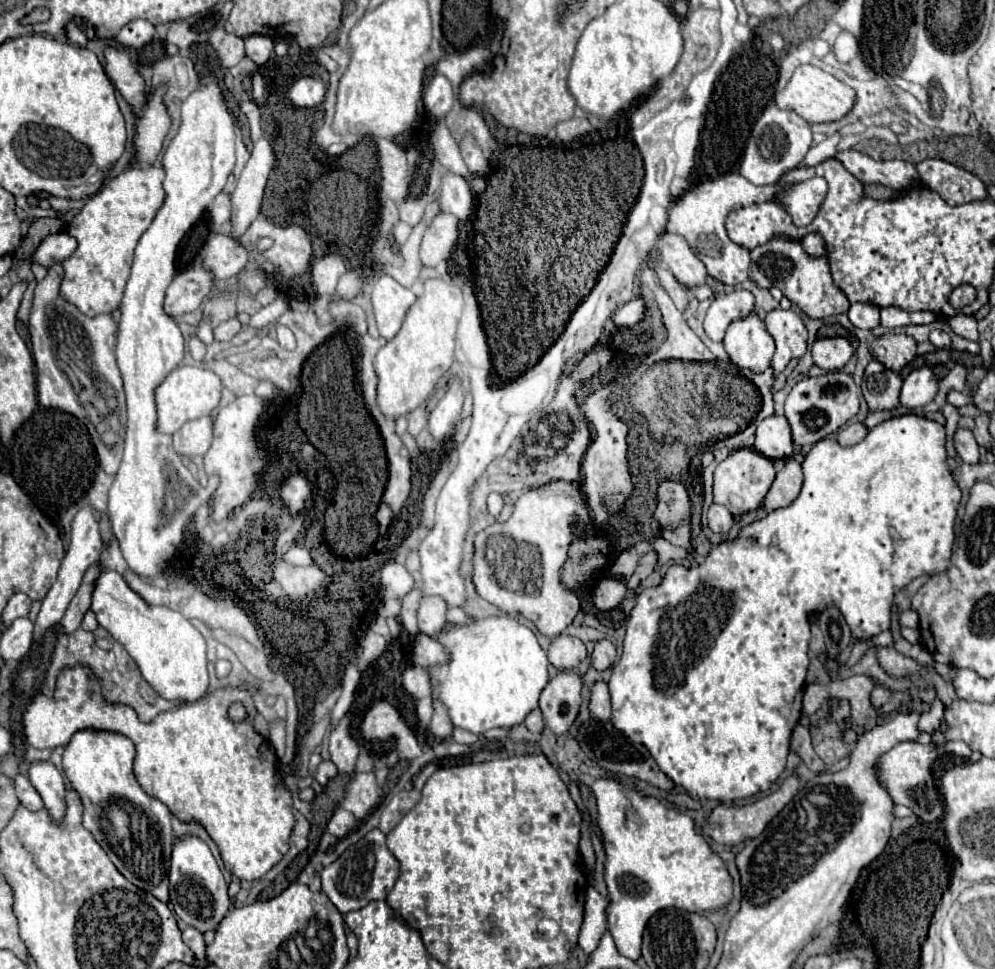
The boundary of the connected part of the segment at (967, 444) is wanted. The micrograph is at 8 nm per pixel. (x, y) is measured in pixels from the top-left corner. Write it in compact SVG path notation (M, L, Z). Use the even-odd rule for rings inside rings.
M958 428L954 432L954 448L956 448L962 462L966 462L966 464L978 462L978 444L976 444L974 434L970 430Z

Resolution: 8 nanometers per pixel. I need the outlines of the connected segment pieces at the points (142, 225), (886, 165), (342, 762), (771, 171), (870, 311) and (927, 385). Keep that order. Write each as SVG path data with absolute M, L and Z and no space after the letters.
M128 168L108 180L98 194L90 196L84 208L72 218L68 234L76 238L78 248L62 262L64 278L60 284L60 296L74 304L82 314L114 314L120 308L134 248L164 202L162 180L162 168Z
M838 150L836 160L844 164L844 168L854 174L862 184L882 184L892 190L908 188L916 182L916 166L904 160L874 160L858 150Z
M342 718L340 724L332 730L330 734L330 742L328 742L328 752L330 752L330 760L336 764L338 774L354 774L354 764L358 758L358 744L356 740L350 736L350 718Z
M774 104L766 106L766 110L756 118L744 154L738 162L736 172L750 180L754 186L766 186L778 182L786 172L796 168L802 158L806 156L808 148L812 144L812 132L810 124L790 110L778 110Z
M852 304L848 310L848 318L856 328L872 330L880 324L880 310L872 304Z
M924 366L920 370L910 372L904 378L904 386L900 390L900 406L904 408L924 408L938 392L938 380L932 374L932 368Z

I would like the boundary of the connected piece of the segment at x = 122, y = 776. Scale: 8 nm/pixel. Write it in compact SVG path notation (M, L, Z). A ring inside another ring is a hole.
M80 730L72 736L64 752L64 774L70 780L72 788L80 794L84 804L82 824L92 832L96 842L106 850L118 872L128 878L140 890L150 892L162 902L168 902L168 872L170 872L170 854L172 854L172 826L170 810L160 800L148 796L134 778L132 762L136 750L134 744L114 732L98 730ZM114 812L124 812L130 818L130 838L114 840L112 816Z

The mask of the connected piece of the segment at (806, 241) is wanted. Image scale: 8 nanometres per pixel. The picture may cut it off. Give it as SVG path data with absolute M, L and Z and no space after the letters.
M808 234L802 238L802 248L806 250L806 254L818 258L818 256L824 256L826 254L826 248L824 248L824 240L820 234Z

